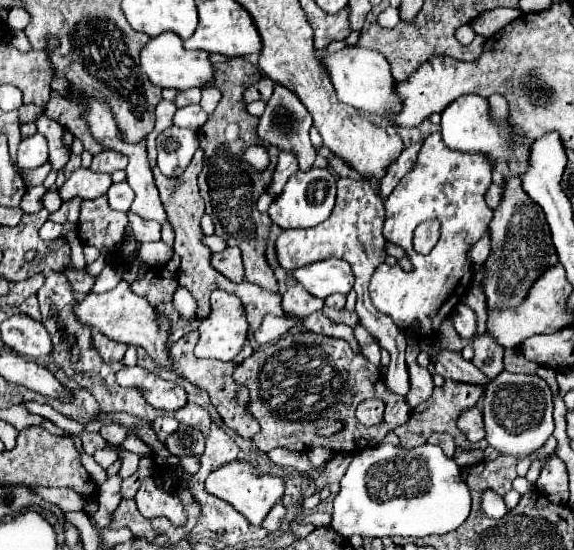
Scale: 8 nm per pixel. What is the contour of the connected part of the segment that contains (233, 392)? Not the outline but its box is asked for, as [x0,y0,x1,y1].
[170,330,258,440]

